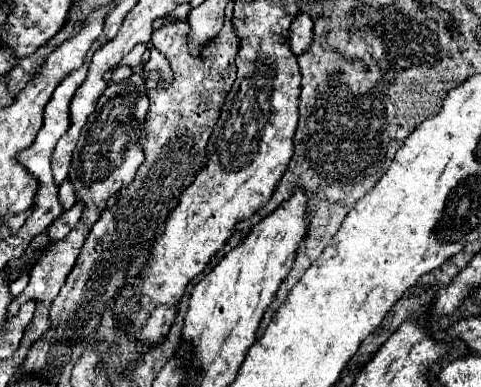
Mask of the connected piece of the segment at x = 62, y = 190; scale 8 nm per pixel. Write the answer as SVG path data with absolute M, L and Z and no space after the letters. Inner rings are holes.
M65 180L61 186L59 186L59 198L61 198L61 202L63 202L63 208L65 210L69 210L73 204L75 204L75 188L73 188L73 184L69 182L69 180Z

